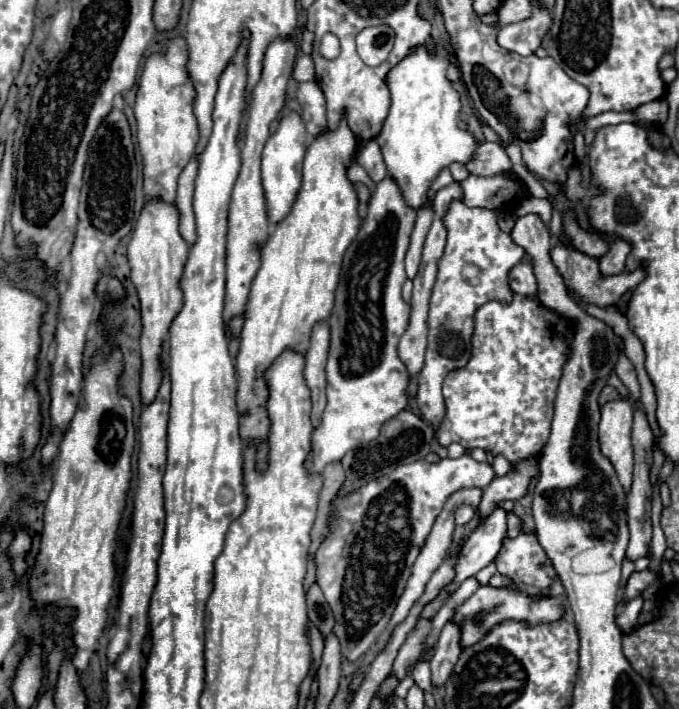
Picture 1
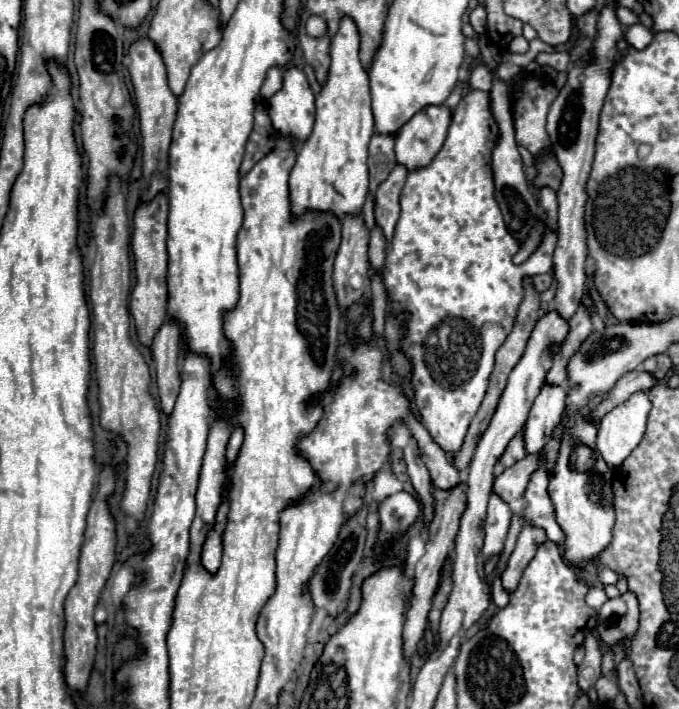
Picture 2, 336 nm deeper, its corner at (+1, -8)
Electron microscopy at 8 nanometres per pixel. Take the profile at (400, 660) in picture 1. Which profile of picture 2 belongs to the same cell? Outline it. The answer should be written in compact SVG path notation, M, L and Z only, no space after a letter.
M496 494L490 496L488 502L488 516L484 520L484 546L482 554L486 560L500 556L504 550L504 540L510 526L510 508L506 502L502 502Z

